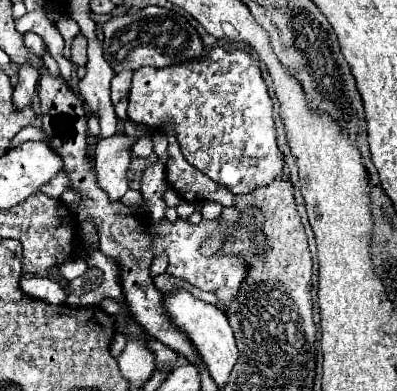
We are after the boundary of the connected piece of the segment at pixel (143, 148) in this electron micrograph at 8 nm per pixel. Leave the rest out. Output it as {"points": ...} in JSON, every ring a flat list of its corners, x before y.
{"points":[[140,137,140,139,136,139,136,143,132,145,132,155,142,157,142,159,150,157,150,155,152,155,152,139,150,139,150,137]]}

